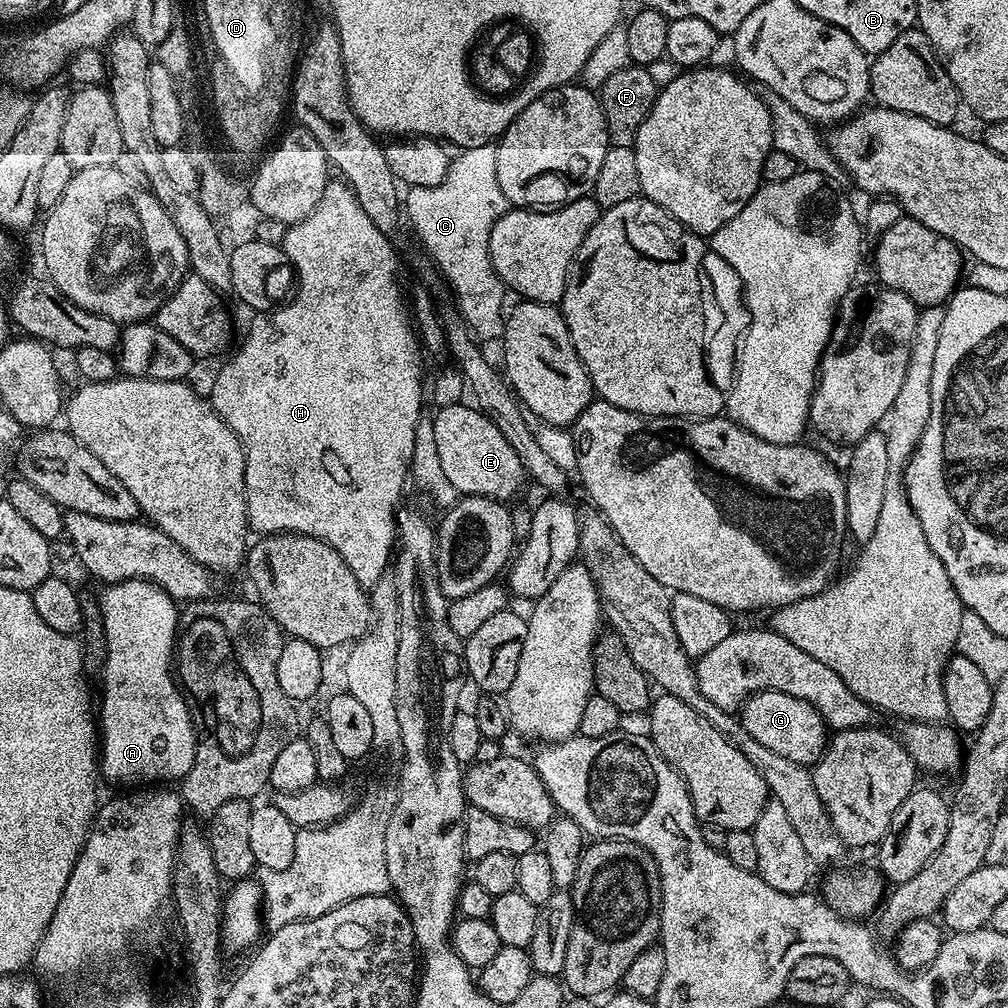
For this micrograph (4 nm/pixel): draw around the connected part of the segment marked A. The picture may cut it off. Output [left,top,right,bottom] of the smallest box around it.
[98,580,196,786]

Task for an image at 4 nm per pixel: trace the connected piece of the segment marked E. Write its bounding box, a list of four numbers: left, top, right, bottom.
[432,402,526,502]

